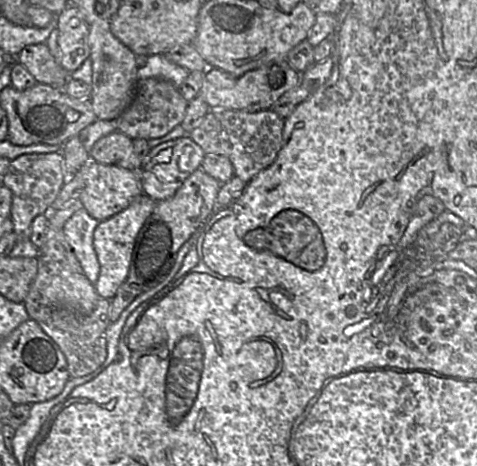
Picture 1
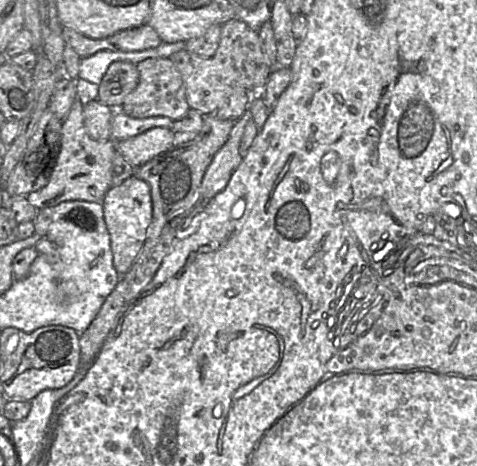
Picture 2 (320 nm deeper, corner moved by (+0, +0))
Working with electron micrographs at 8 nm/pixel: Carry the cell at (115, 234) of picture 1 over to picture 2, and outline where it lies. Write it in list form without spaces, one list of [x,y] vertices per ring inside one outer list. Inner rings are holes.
[[[131,176],[121,185],[111,187],[101,203],[104,221],[110,236],[113,265],[118,274],[123,276],[130,270],[141,251],[152,220],[150,187],[144,180]]]

